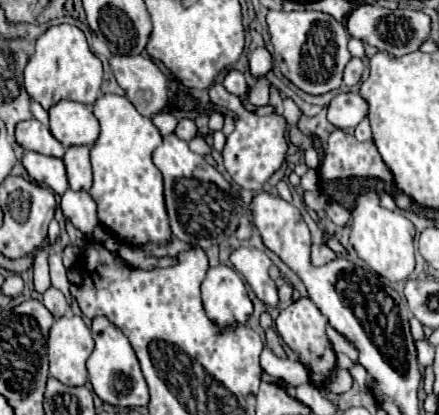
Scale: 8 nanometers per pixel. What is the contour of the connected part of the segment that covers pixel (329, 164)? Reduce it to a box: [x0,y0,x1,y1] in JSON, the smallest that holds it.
[320,130,392,182]

